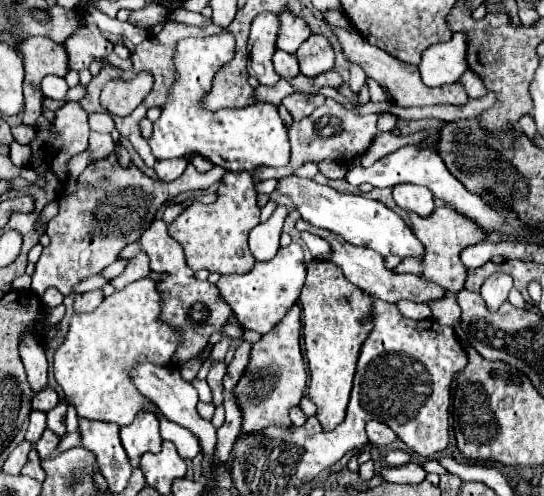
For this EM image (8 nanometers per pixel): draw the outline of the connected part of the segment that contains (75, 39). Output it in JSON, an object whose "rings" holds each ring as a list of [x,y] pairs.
{"rings":[[[82,22],[82,26],[66,40],[68,56],[70,56],[70,68],[82,70],[88,68],[90,62],[100,60],[102,56],[112,52],[112,42],[108,42],[96,24]]]}

